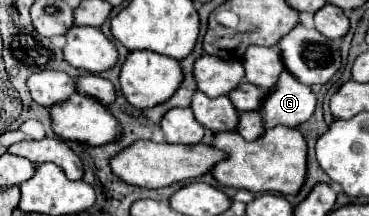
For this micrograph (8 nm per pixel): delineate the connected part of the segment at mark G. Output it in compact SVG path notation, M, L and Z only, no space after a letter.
M284 70L276 82L276 86L266 94L264 102L260 104L258 112L264 120L264 128L274 126L288 126L296 128L298 124L306 122L316 106L316 94L296 82L288 70Z

